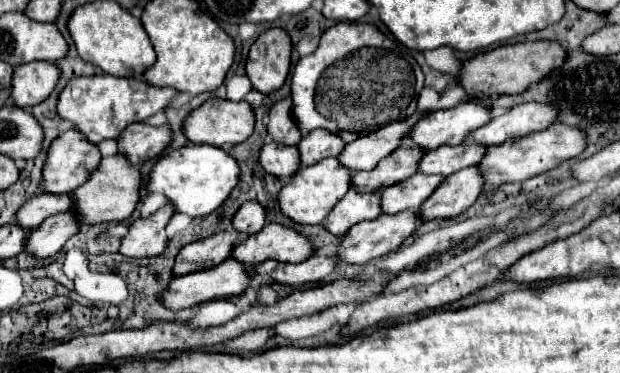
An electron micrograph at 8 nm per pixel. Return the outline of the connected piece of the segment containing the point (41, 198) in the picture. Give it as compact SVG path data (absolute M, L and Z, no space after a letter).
M38 194L32 196L22 204L22 208L16 212L16 224L20 224L24 230L38 228L46 218L68 212L72 208L70 194L64 196L52 196L52 194Z

